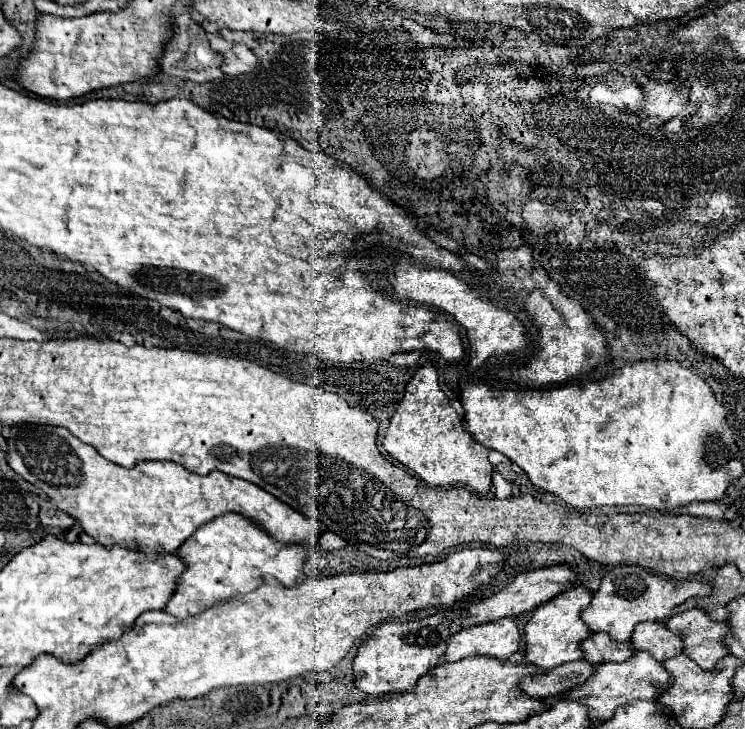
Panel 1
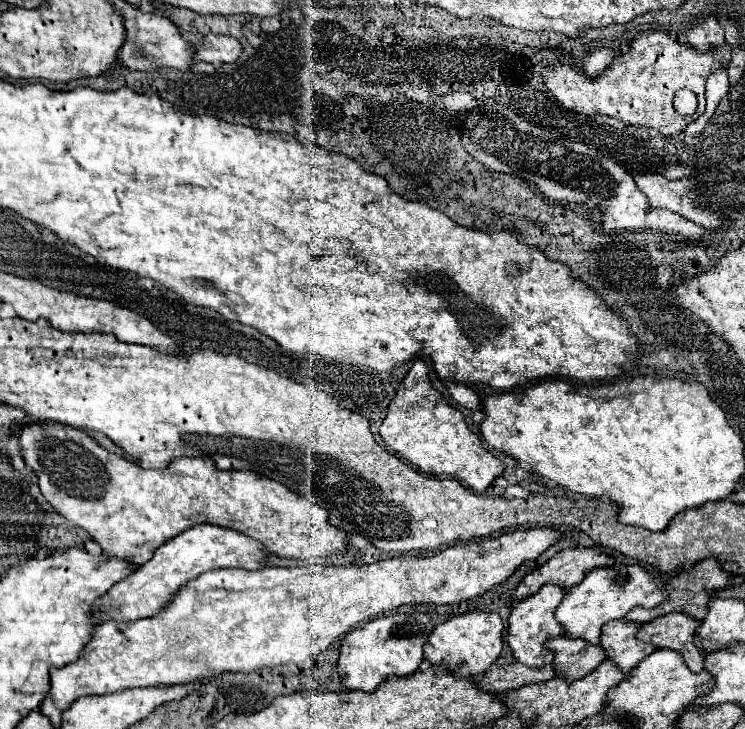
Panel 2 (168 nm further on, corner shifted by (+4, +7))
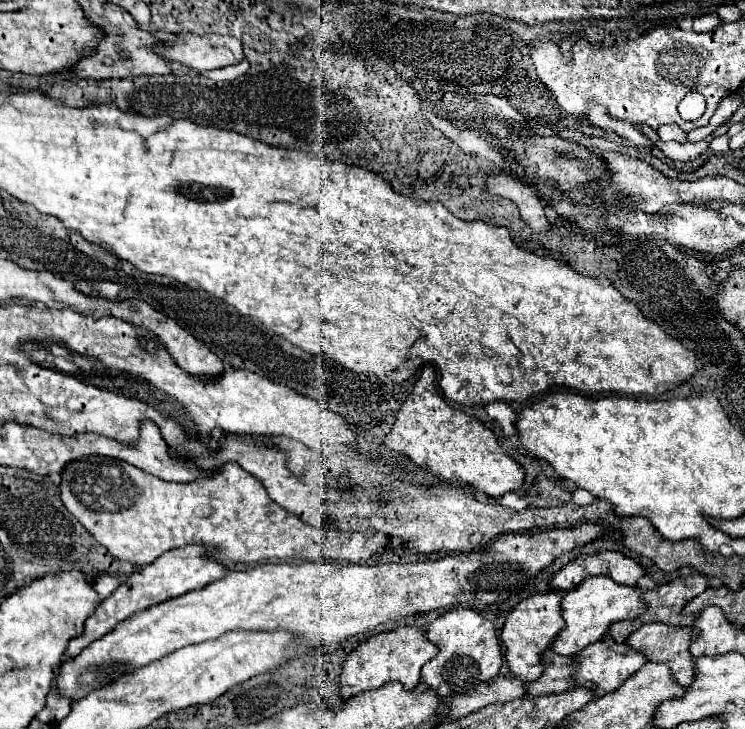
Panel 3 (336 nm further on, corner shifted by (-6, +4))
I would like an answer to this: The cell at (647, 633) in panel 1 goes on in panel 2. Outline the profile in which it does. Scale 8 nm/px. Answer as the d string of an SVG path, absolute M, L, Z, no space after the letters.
M612 620L602 628L602 648L606 650L608 658L624 672L630 672L638 666L642 658L656 652L658 648L648 642L640 642L636 632L640 630L640 624L628 622L628 620Z

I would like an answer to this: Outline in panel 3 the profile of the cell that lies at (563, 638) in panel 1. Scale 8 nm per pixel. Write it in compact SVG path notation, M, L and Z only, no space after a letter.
M536 593L528 599L522 599L504 619L504 627L500 631L500 639L506 647L504 659L508 669L514 677L520 681L534 681L542 673L542 661L540 655L550 647L558 631L562 631L564 619L560 615L560 595L556 593Z

